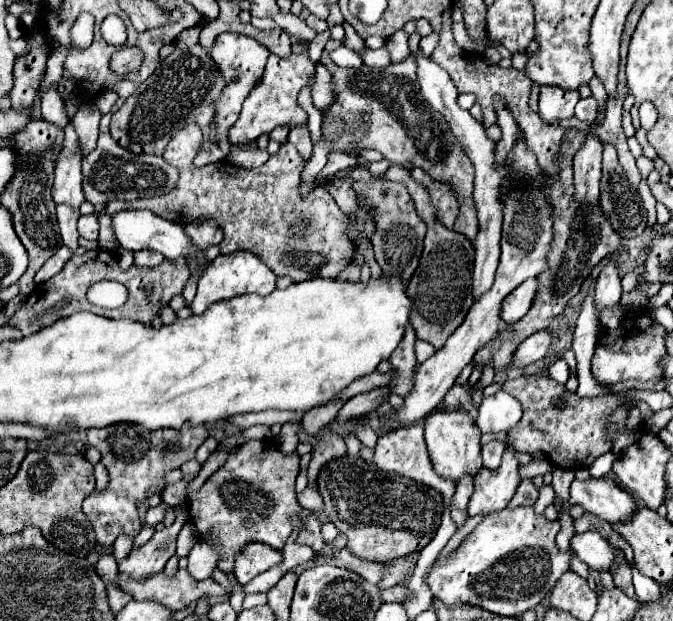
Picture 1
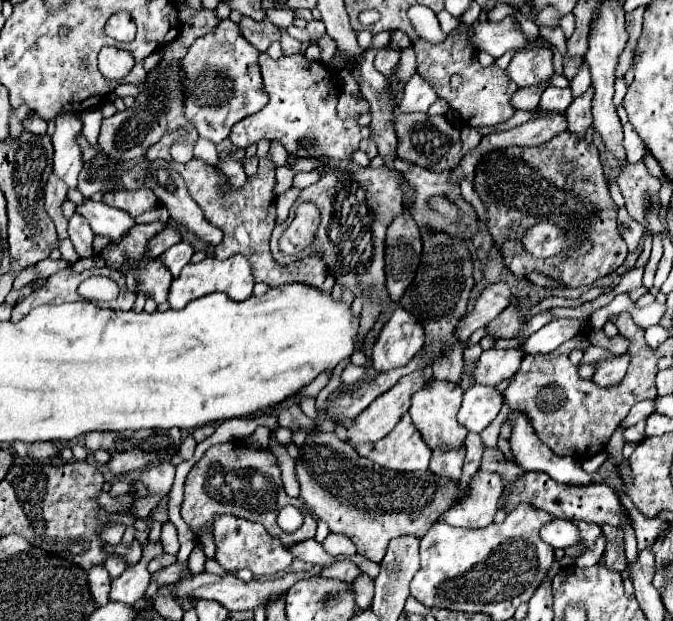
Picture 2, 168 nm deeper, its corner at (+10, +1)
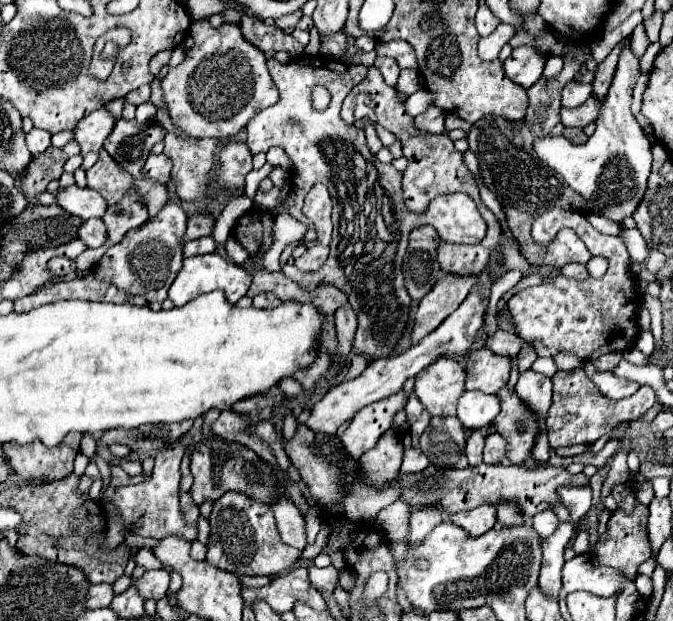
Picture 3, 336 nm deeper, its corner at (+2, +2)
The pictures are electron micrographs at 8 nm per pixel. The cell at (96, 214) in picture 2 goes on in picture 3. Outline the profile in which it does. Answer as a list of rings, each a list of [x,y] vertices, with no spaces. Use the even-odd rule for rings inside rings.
[[[78,186],[60,188],[60,192],[56,194],[56,200],[66,212],[70,212],[72,216],[78,216],[80,220],[102,218],[108,208],[100,192],[94,192],[90,188],[78,188]]]

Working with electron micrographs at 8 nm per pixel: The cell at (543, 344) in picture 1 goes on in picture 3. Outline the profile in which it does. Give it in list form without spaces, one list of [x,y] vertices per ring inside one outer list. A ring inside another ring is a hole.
[[[490,348],[470,350],[466,364],[466,390],[496,394],[510,378],[512,358],[498,356]]]

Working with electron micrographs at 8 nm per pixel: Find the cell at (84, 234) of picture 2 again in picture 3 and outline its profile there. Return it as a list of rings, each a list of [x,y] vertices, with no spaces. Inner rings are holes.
[[[90,218],[82,222],[78,230],[78,238],[88,246],[88,248],[98,248],[106,242],[106,226],[100,218]]]

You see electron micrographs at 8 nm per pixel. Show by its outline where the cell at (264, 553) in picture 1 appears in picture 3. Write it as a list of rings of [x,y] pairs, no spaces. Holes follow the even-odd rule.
[[[228,492],[220,500],[214,502],[210,514],[210,542],[206,562],[212,566],[234,572],[234,574],[250,574],[250,576],[278,576],[294,566],[300,558],[300,550],[284,544],[278,536],[278,528],[274,522],[274,514],[270,506],[248,500],[242,494]]]

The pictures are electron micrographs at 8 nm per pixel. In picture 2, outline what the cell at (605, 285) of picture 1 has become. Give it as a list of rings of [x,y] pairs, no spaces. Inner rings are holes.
[[[552,319],[540,331],[530,335],[518,349],[522,351],[522,355],[550,353],[564,341],[576,337],[588,325],[590,325],[590,321],[580,321],[580,319]]]

